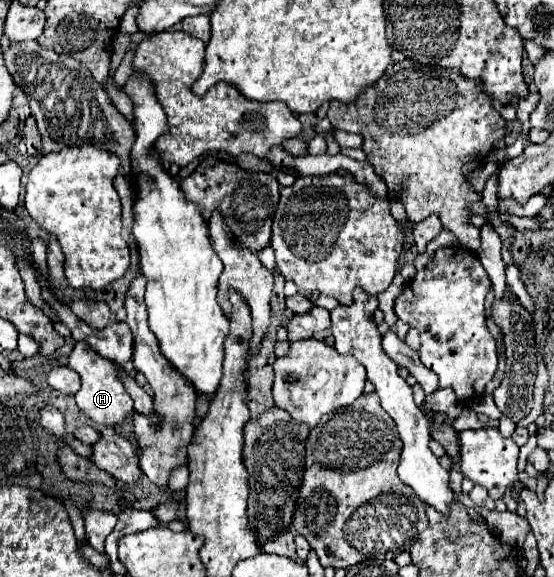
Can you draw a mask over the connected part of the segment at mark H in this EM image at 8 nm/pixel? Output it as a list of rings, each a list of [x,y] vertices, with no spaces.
[[[78,341],[72,349],[72,353],[68,355],[68,367],[74,369],[82,379],[82,389],[74,395],[76,403],[78,403],[80,411],[84,415],[88,415],[92,421],[96,421],[100,425],[118,425],[128,415],[132,415],[134,403],[118,377],[118,367],[112,361],[100,357],[96,351],[86,349],[86,347],[88,347],[88,343]]]

